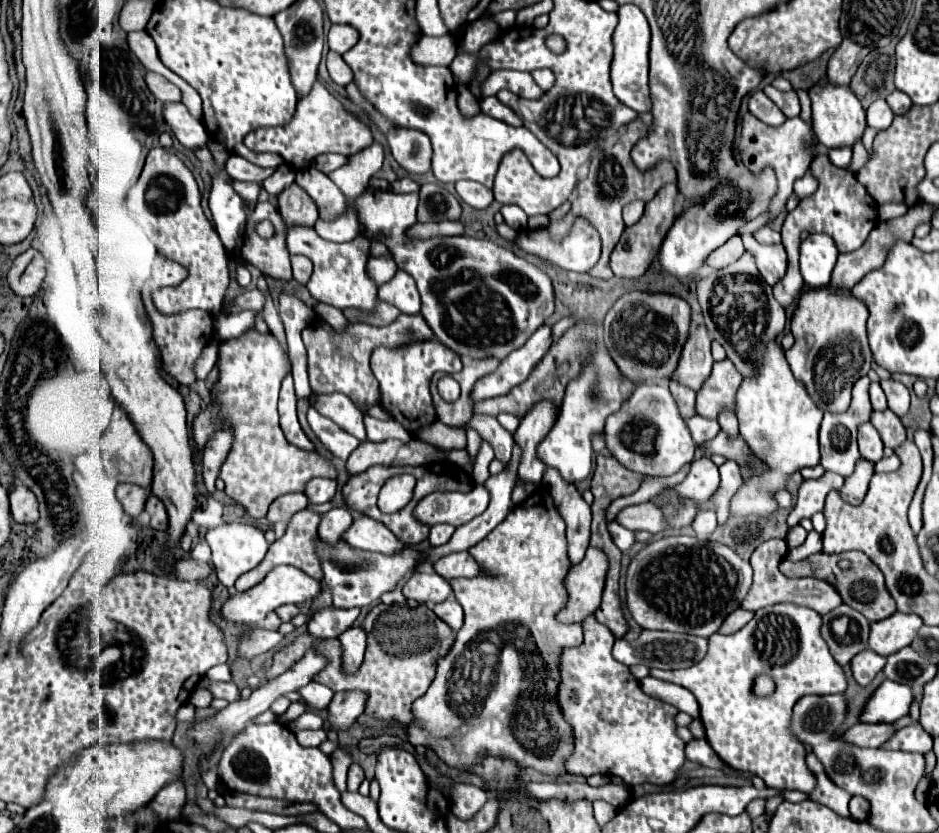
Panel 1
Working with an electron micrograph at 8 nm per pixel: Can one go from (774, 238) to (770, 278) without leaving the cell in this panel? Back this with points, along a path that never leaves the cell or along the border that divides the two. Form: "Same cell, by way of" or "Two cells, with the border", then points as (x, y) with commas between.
Two cells, with the border (752, 234), (756, 238), (756, 241), (759, 242), (759, 244), (779, 245), (781, 243)

